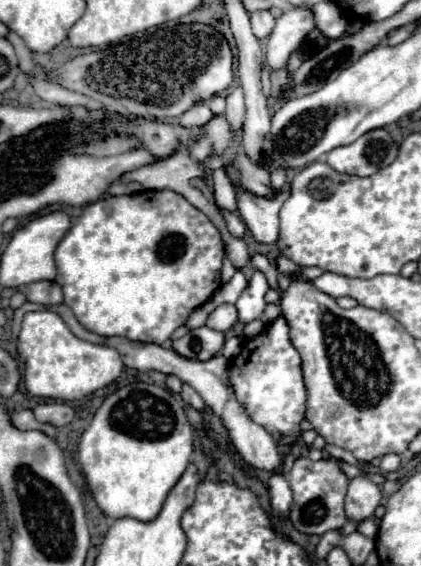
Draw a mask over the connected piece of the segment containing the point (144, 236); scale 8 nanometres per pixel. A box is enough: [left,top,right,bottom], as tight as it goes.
[55,190,225,344]

